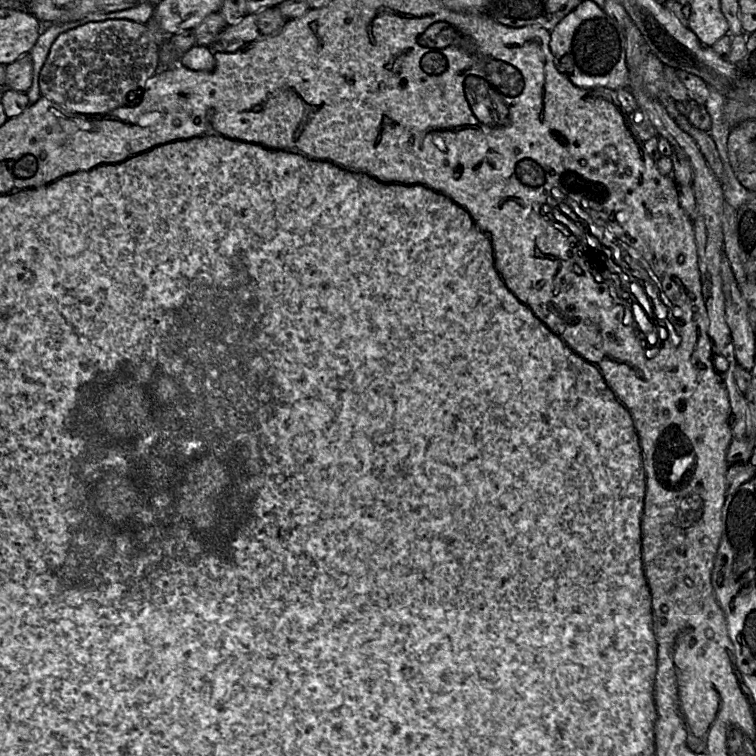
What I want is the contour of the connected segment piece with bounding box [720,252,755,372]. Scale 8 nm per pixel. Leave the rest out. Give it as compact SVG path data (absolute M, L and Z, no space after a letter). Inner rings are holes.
M724 252L720 273L725 298L725 319L730 328L735 357L741 367L751 372L755 362L755 334L749 321L747 304Z

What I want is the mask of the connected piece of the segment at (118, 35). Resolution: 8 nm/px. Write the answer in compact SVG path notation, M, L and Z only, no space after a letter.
M108 19L89 22L61 33L41 68L39 87L42 96L67 111L108 113L127 105L157 71L159 46L147 25L128 19Z

